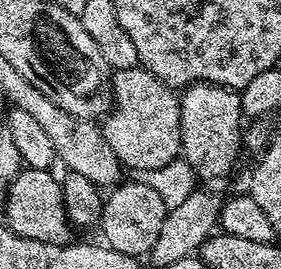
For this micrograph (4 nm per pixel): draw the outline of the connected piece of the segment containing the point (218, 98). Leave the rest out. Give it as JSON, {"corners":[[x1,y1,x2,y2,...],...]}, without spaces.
{"corners":[[197,82,183,89,180,94,182,103,182,154,195,175,203,183,210,184,213,178,226,178,238,153,244,150,244,117,241,100,235,91,227,86,214,86,211,82]]}

